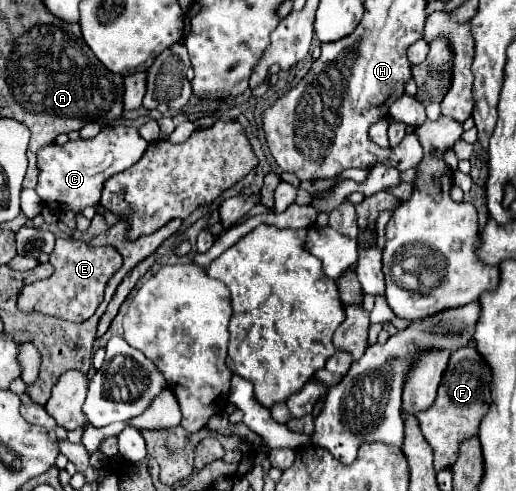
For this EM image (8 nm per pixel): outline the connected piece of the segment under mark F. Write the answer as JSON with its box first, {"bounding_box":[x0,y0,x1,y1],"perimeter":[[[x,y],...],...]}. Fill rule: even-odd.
{"bounding_box":[417,344,493,472],"perimeter":[[[475,344],[459,348],[451,354],[449,366],[443,372],[443,380],[437,392],[437,402],[433,404],[433,408],[417,414],[421,434],[433,448],[433,454],[435,454],[433,466],[437,472],[457,462],[459,446],[463,440],[477,438],[479,424],[491,406],[491,378],[493,378],[491,366],[479,354]]]}

